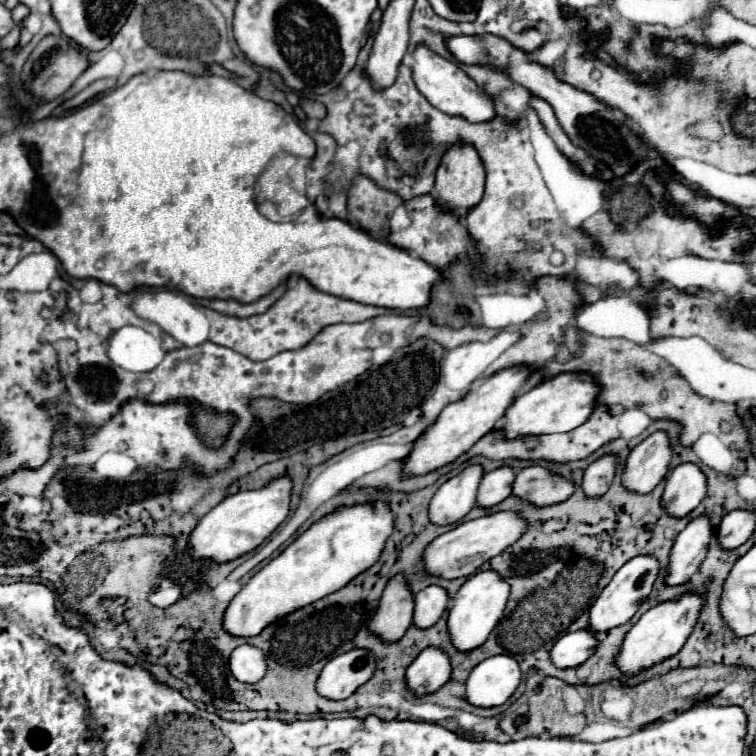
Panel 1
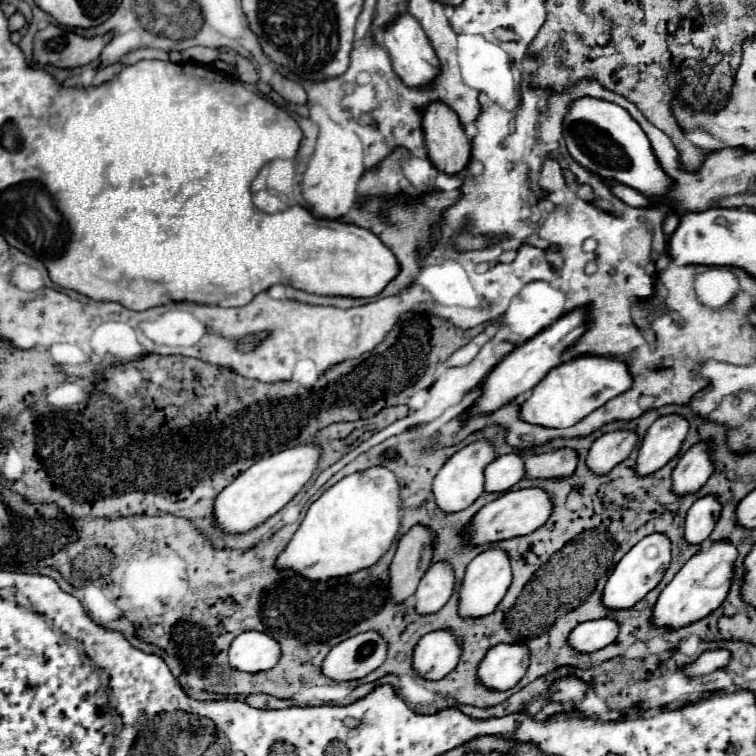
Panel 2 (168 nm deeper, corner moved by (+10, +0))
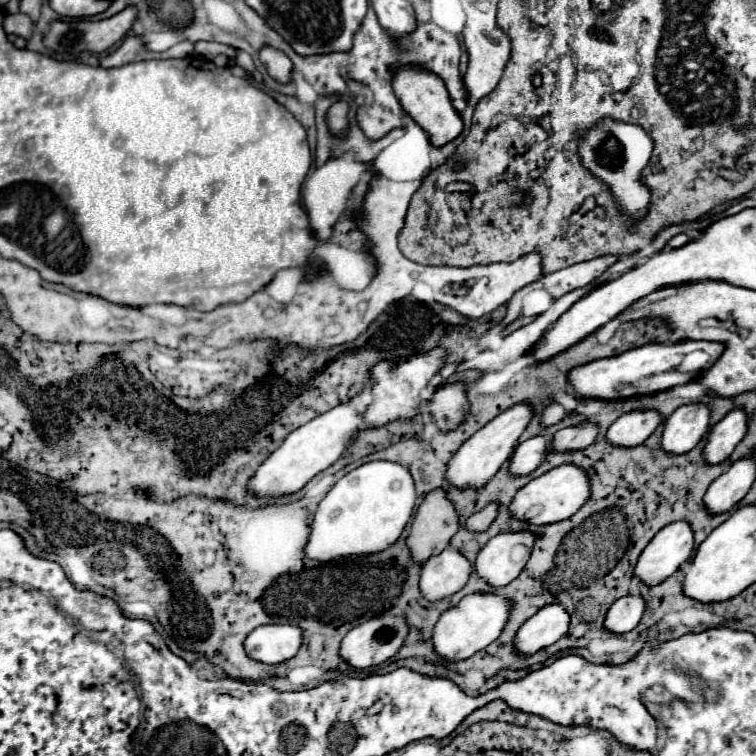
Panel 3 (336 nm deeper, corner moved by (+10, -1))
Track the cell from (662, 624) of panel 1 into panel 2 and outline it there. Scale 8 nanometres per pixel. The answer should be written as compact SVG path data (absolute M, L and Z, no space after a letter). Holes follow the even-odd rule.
M720 539L710 543L706 549L698 551L692 559L688 559L684 567L676 573L676 577L660 593L658 603L654 607L654 623L660 627L676 629L676 627L694 623L706 617L708 613L712 613L716 607L720 607L734 579L736 557L738 557L736 545L730 543L728 539Z

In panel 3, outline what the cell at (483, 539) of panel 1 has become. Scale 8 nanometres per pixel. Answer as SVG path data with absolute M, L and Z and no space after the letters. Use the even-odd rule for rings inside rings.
M566 464L566 466L552 468L550 472L530 480L524 488L520 488L512 498L508 512L510 518L514 520L522 520L532 526L546 526L570 518L588 500L588 496L590 496L590 486L588 486L586 472L572 464Z

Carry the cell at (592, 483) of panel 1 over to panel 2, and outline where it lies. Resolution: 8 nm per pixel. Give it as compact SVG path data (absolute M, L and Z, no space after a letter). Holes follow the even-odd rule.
M636 431L604 433L594 441L586 463L594 473L604 475L614 465L624 461L634 451L636 443L638 443L638 433Z

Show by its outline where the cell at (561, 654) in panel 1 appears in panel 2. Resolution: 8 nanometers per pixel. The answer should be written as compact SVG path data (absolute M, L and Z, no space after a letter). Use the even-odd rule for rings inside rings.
M598 619L580 623L568 637L568 643L580 653L592 653L616 641L620 625L616 619Z

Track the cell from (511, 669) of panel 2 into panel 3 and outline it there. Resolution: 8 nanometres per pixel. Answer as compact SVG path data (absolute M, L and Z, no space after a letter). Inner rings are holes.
M546 606L526 620L514 636L514 650L520 658L530 658L538 650L554 644L568 630L568 614L562 606Z

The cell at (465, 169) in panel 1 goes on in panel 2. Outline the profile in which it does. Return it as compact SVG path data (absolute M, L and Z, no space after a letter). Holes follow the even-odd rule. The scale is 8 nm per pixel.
M432 101L422 113L428 159L442 173L456 175L470 161L470 141L458 115L440 101Z

